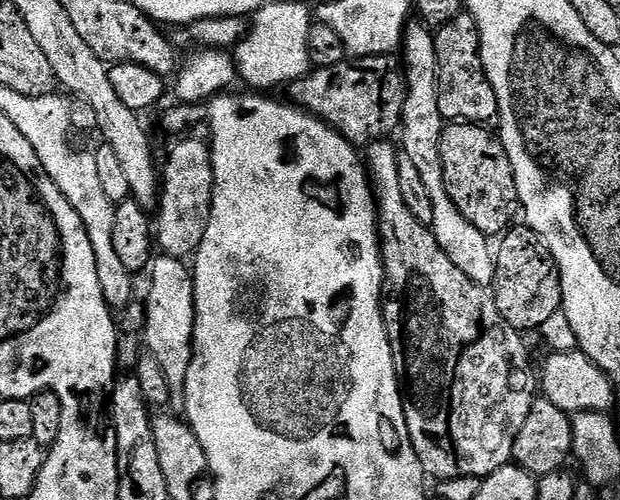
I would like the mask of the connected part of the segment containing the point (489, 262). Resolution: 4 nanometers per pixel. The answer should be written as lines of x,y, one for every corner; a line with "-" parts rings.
418,19
411,20
402,35
400,57
406,71
406,102
400,126
400,149
405,157
412,159
416,171
420,171
420,179
424,179
424,187
430,196
432,228
436,239
444,247
452,263
456,263
456,267
460,267
460,271
464,271
468,279
483,287
493,286
496,253
492,248
491,238
481,233
454,206
444,183
440,159
440,139
444,122
438,106
438,56
431,26

